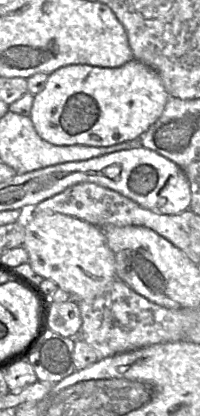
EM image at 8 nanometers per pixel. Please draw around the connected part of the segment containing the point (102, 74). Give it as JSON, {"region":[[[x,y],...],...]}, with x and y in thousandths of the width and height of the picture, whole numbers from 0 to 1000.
{"region":[[[670,139],[585,163],[340,156],[245,178],[220,214],[170,228],[145,284],[185,322],[265,349],[545,353],[690,337],[810,276],[840,236],[795,180]]]}

